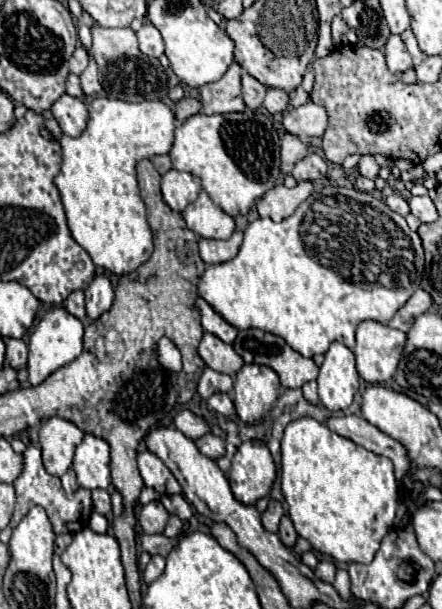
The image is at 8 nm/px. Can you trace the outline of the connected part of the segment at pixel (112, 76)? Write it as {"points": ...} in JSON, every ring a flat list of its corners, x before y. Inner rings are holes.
{"points":[[92,25,92,55,98,63,100,83,108,97,122,101,146,101,146,99,166,99,168,91,178,85,178,77,168,67,164,69,158,59,142,55,138,49,138,39,132,29,108,29]]}

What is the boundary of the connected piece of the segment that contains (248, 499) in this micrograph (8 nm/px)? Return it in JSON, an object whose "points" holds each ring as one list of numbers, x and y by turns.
{"points":[[246,441,238,447,228,481,238,501,250,505,264,497,276,479,276,465,262,441]]}

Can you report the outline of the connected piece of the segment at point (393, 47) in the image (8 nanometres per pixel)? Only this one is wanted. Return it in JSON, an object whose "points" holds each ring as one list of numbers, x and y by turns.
{"points":[[392,35,384,47,384,55,386,55,386,63,388,63,388,69,396,75,402,75,404,71,412,69,414,63,412,63,412,57,410,53,406,51,406,45,402,43,402,39,398,35]]}

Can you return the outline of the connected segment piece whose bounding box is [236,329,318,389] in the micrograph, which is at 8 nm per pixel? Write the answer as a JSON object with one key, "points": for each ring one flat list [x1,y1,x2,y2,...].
{"points":[[260,329,238,331,236,353,244,359,244,363,258,363,258,365,266,365,266,367,274,369,280,377,280,383,284,387,290,387,290,389,302,387,310,379,318,377,318,365,312,359,306,359,300,353,296,353,282,337,278,337,274,333,266,333,266,331,260,331]]}

